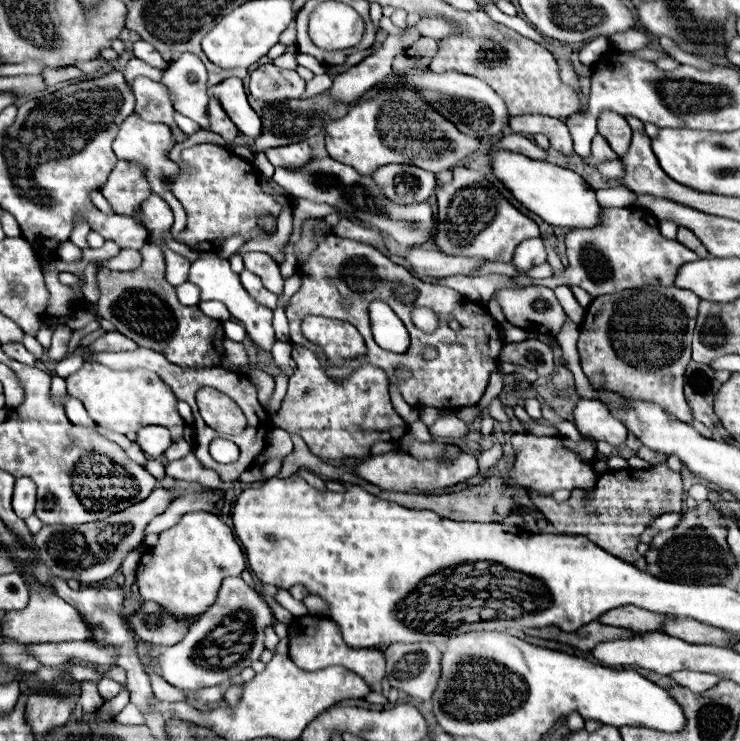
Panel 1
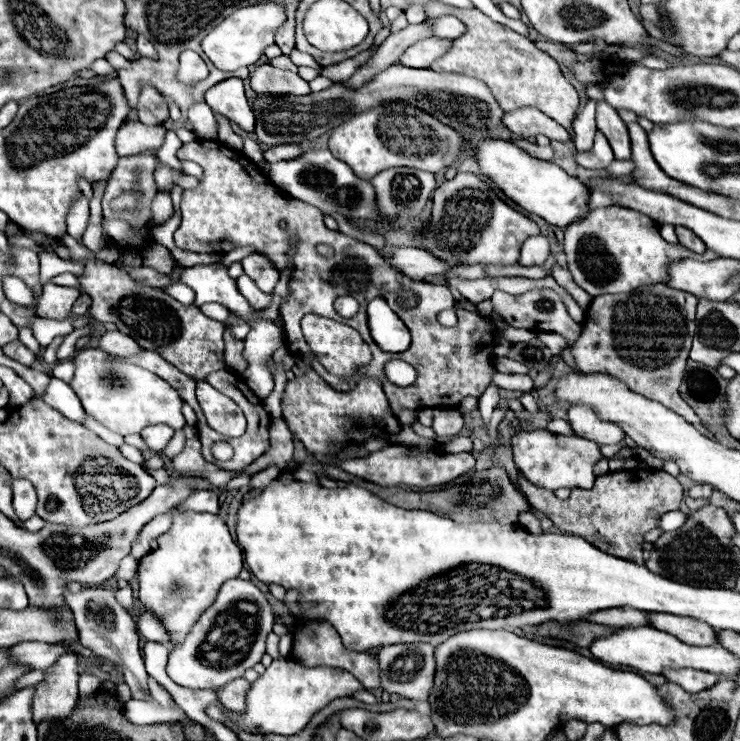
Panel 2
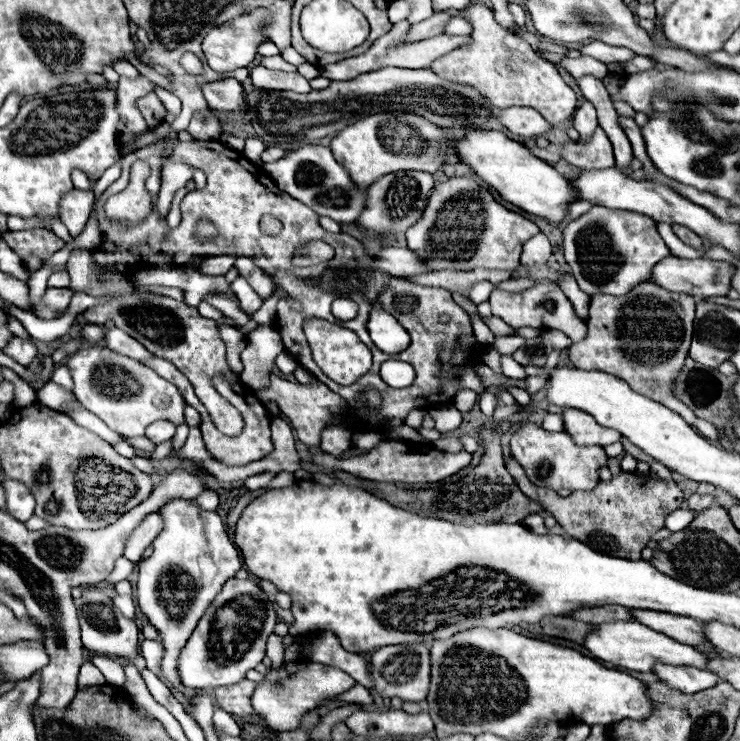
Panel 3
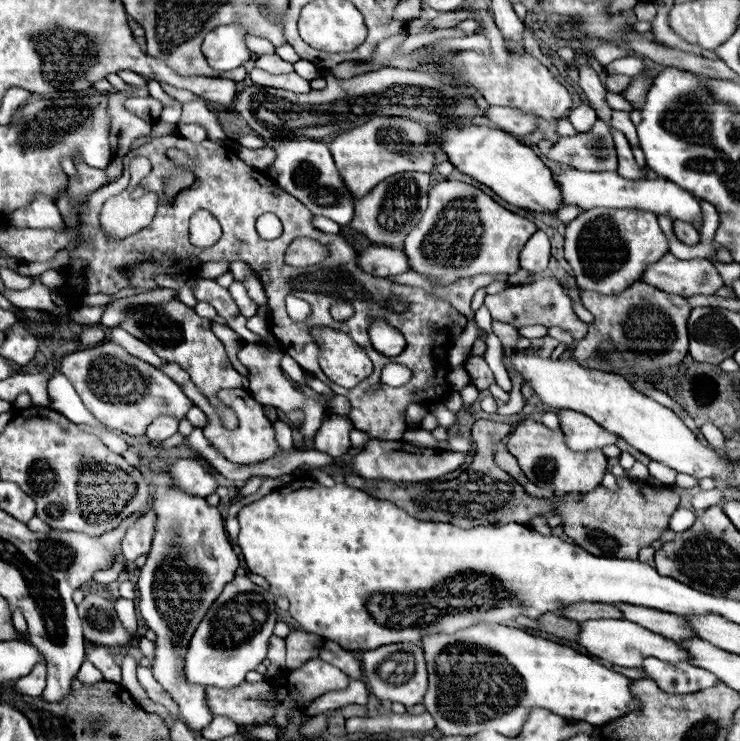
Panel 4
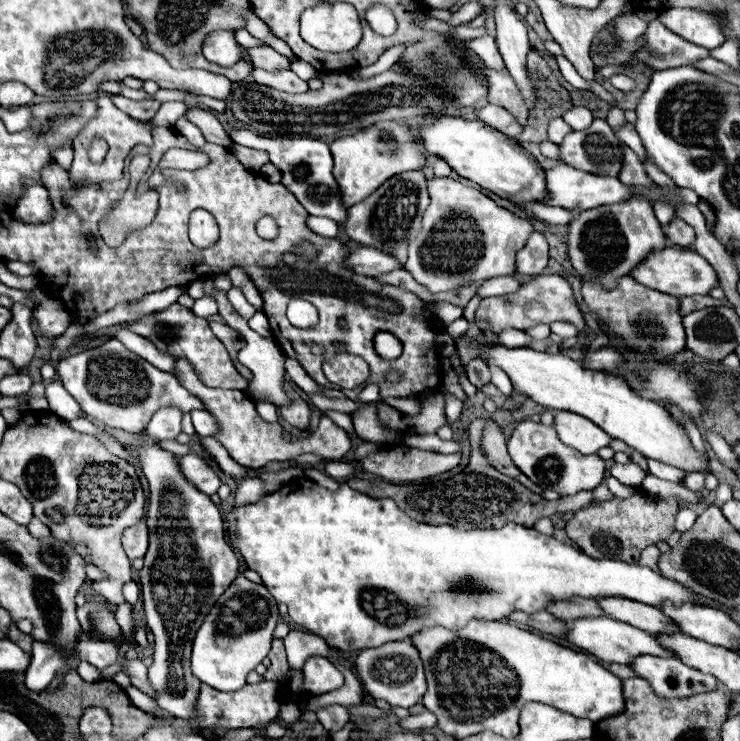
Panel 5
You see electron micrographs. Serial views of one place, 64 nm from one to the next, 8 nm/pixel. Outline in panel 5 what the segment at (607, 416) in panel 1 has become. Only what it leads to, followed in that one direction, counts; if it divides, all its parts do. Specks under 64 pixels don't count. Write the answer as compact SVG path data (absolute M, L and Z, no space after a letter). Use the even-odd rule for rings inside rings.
M558 410L554 412L554 420L554 428L560 440L582 454L596 454L600 448L612 442L612 436L608 436L600 426L580 414Z

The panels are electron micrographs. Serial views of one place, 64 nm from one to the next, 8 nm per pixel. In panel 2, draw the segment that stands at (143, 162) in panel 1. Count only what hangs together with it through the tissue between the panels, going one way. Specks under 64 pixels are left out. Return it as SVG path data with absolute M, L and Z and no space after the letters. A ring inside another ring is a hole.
M126 120L116 136L116 152L118 156L136 156L136 154L156 154L156 150L164 144L166 128L164 126L148 126L142 122ZM156 160L156 170L154 170L154 180L158 186L158 192L166 192L172 186L194 186L198 180L190 178L190 176L182 176L180 172L176 172L174 168L168 168L166 164Z

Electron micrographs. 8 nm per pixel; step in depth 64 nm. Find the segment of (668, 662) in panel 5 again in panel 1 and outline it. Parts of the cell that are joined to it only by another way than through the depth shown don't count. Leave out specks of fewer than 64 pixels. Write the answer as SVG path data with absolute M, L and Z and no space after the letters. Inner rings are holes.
M680 670L676 674L670 674L680 686L684 688L690 688L692 692L704 692L704 690L710 690L714 688L720 678L716 678L714 674L700 674L700 672L690 672L690 670Z

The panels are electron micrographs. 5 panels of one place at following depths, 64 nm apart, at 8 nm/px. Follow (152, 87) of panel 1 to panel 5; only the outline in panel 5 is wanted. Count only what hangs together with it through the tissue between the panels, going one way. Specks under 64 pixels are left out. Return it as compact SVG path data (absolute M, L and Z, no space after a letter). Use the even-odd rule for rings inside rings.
M118 94L114 96L114 102L120 110L124 110L126 114L130 114L132 118L142 120L142 122L150 122L160 108L158 100L130 100L130 98L118 96Z

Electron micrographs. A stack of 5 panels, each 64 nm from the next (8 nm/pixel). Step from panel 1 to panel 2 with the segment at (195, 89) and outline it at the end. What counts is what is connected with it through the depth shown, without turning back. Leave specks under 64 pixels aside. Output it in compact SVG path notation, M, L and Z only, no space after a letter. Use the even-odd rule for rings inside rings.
M182 52L180 54L180 66L176 72L176 80L182 84L194 84L208 76L208 68L204 60L196 52ZM194 102L188 108L188 120L194 124L194 132L200 138L214 140L216 138L216 122L214 122L214 112L206 102Z

